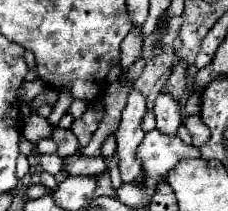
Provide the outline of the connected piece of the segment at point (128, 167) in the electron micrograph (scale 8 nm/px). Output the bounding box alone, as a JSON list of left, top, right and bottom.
[114,87,146,183]

